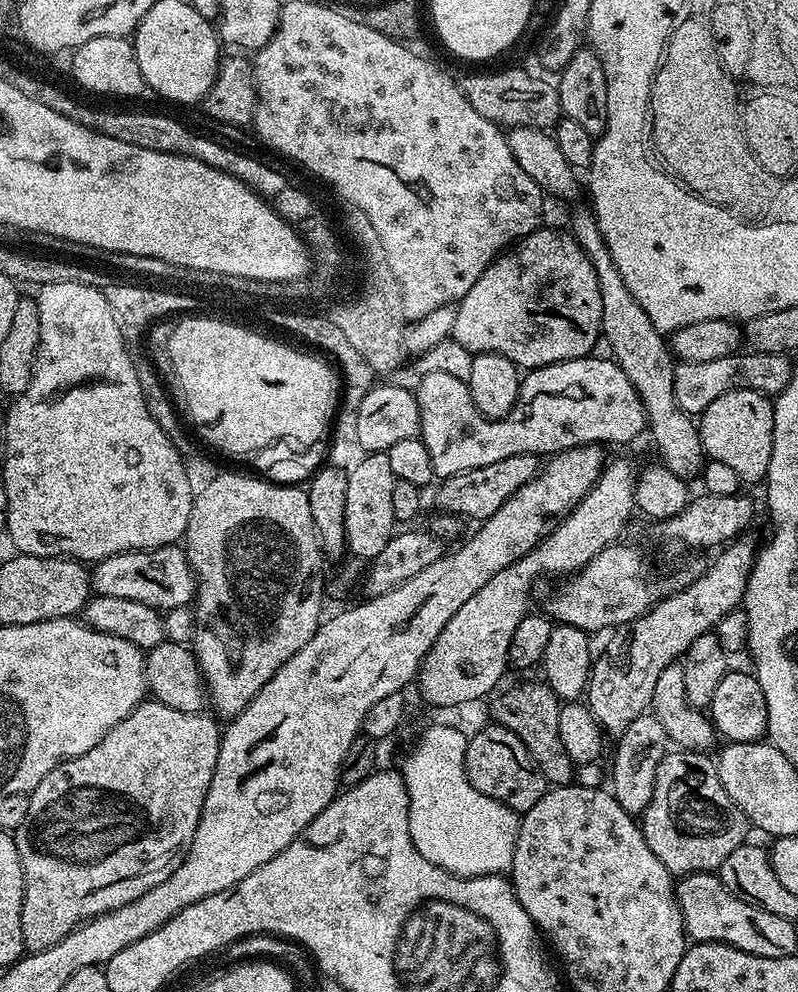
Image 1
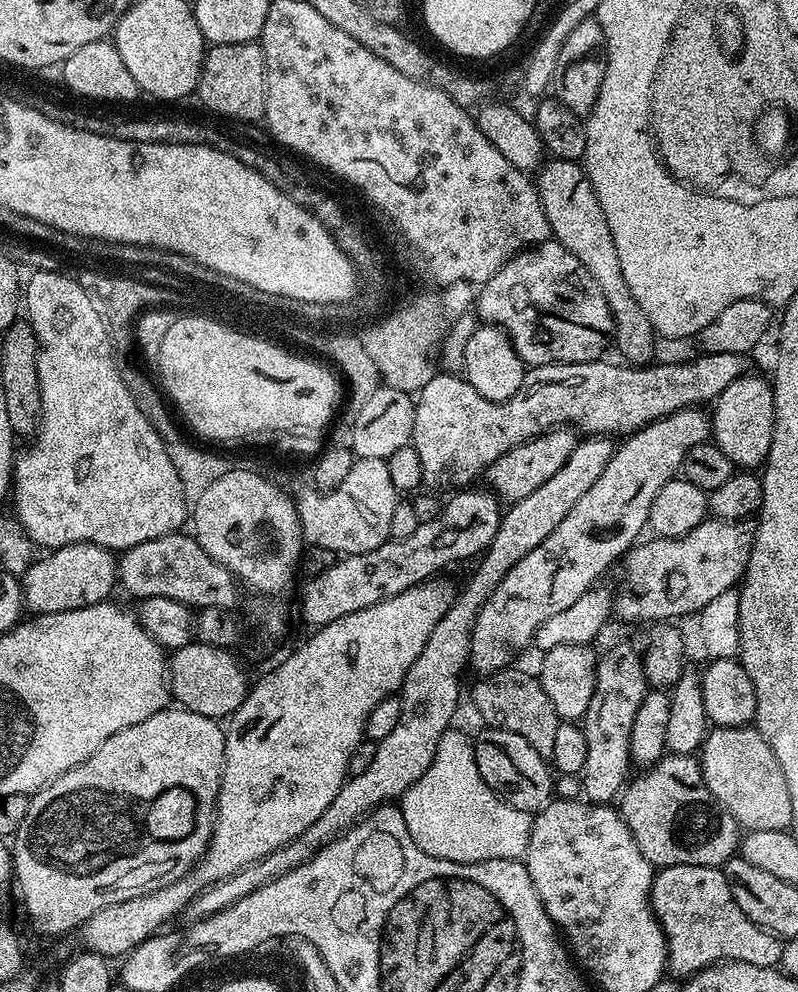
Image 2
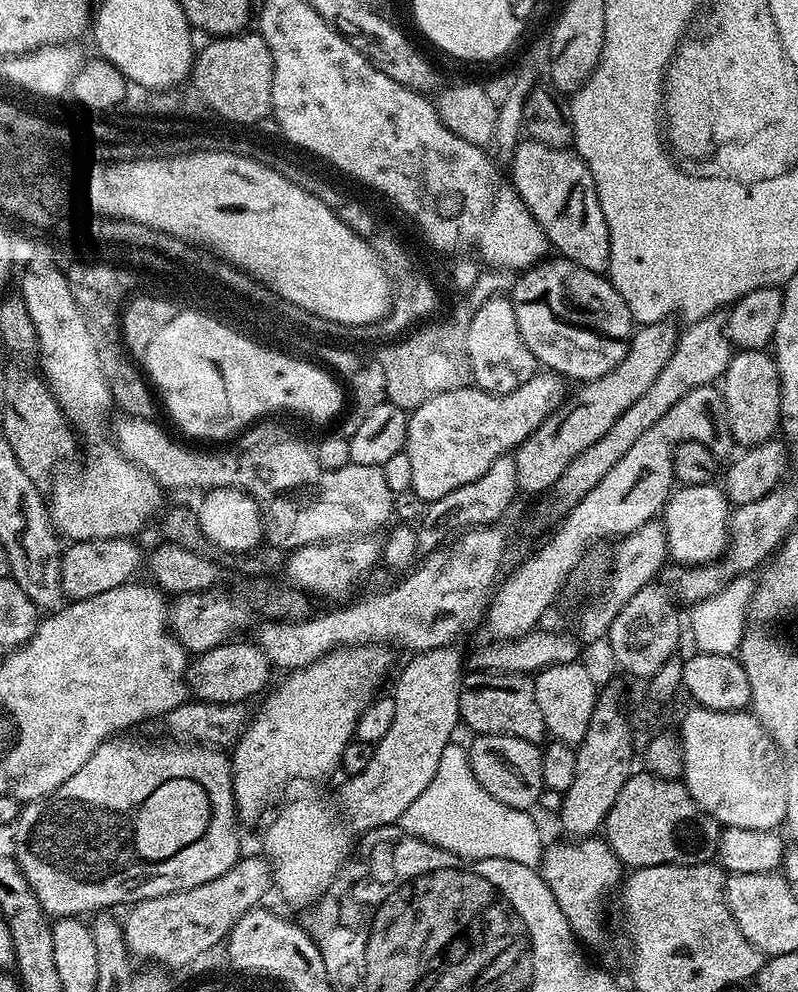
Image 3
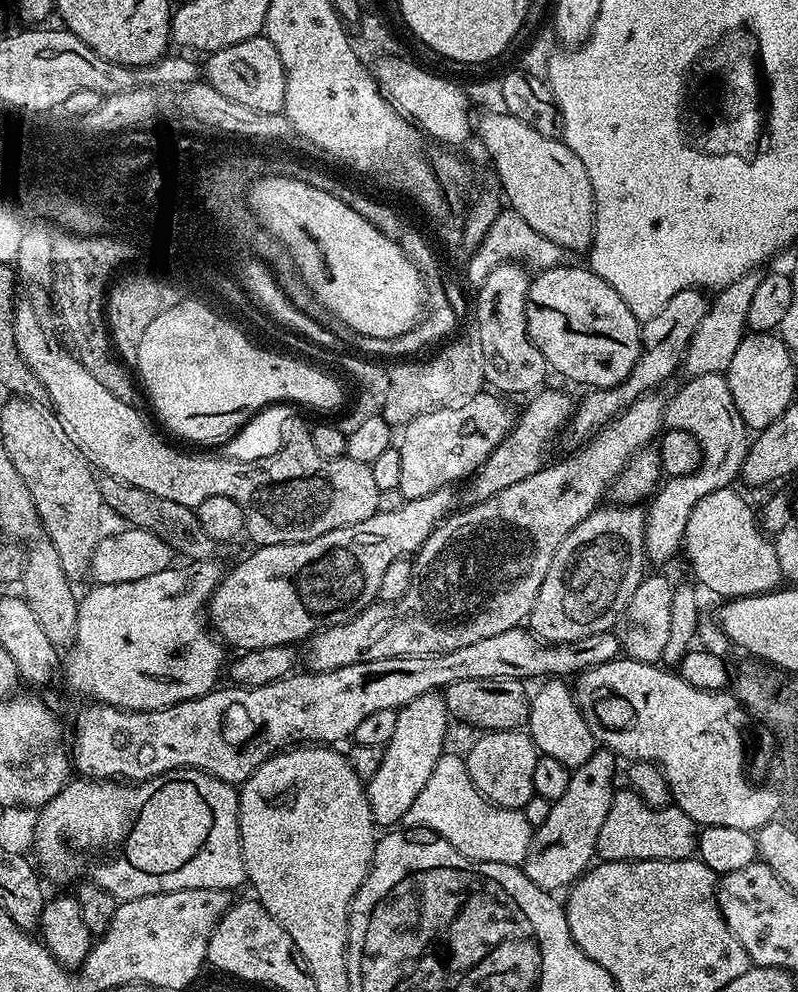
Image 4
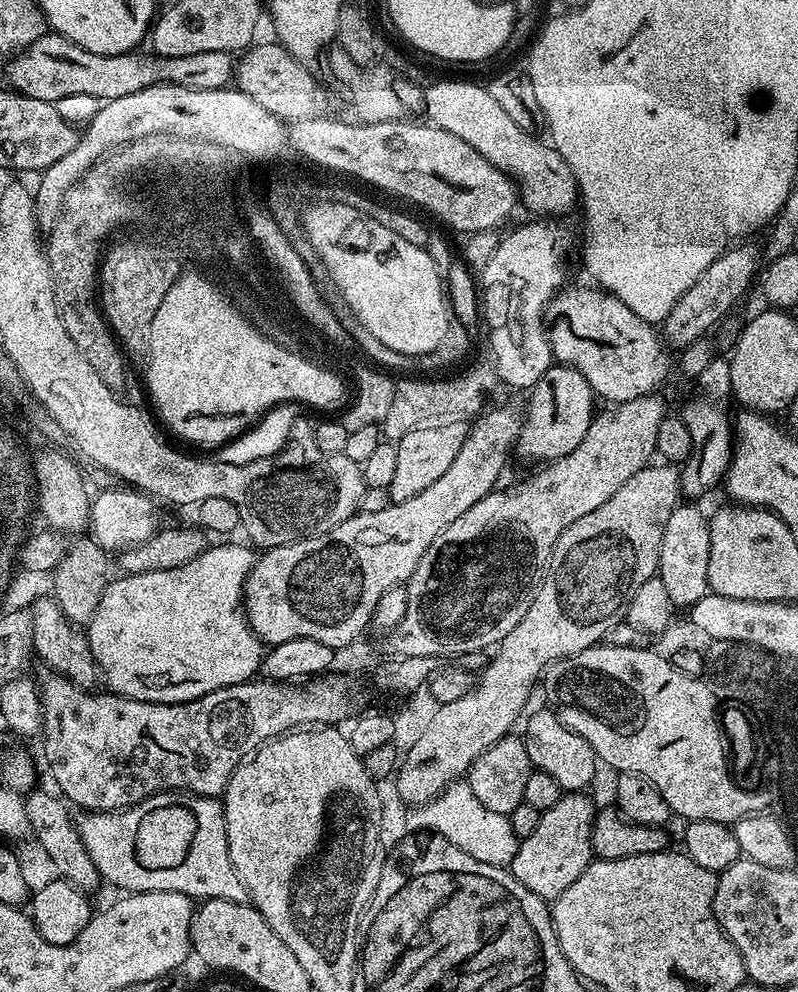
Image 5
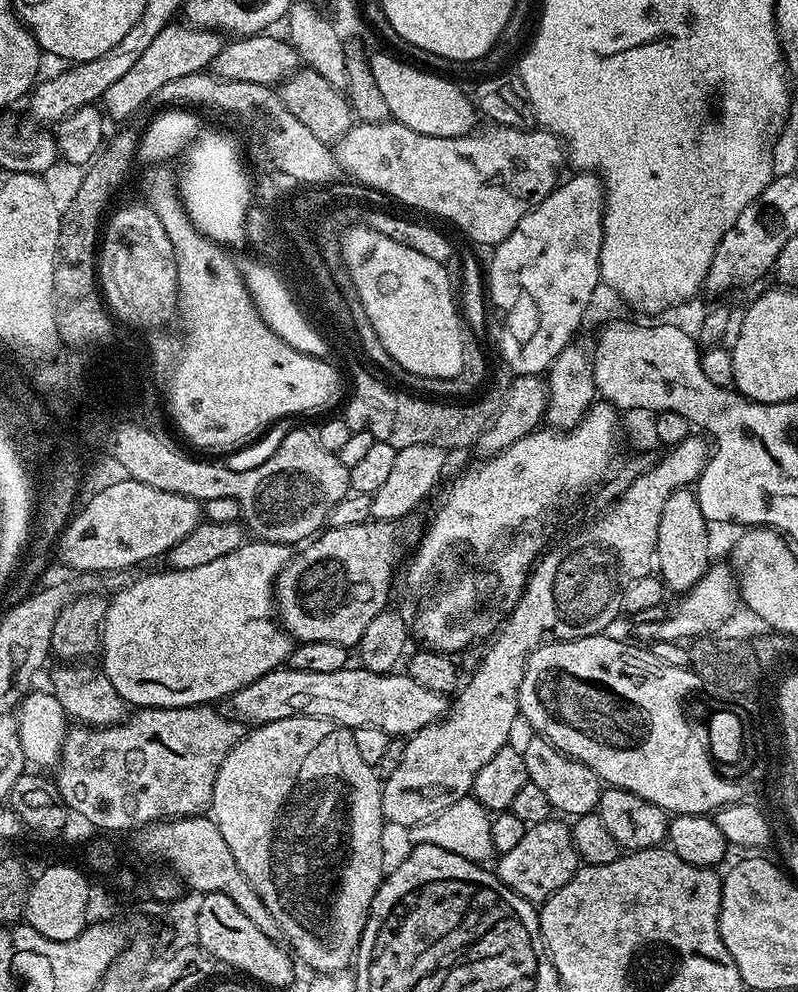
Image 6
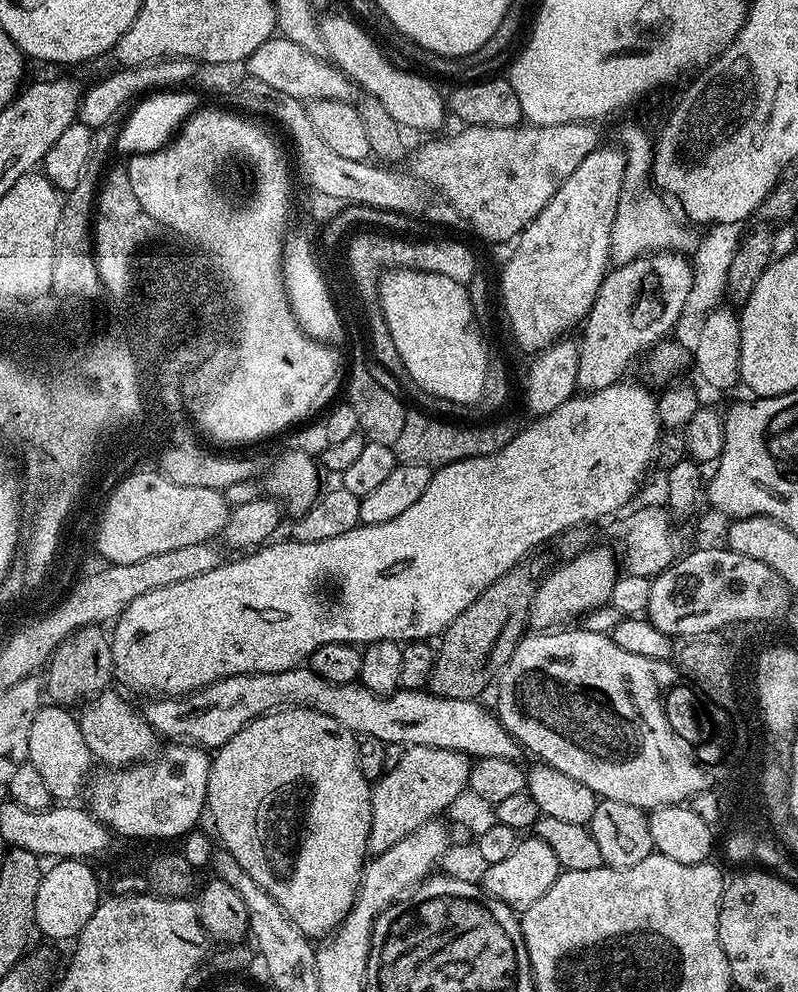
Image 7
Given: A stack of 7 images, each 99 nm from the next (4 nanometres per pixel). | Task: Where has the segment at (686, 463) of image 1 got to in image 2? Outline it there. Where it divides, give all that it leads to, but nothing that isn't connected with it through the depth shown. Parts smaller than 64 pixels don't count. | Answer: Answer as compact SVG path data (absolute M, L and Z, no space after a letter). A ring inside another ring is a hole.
M552 158L539 169L534 183L542 210L546 210L552 236L566 246L582 266L586 266L586 274L598 282L598 290L602 290L602 298L606 298L606 306L610 306L614 348L625 356L623 359L629 365L651 365L658 333L650 318L646 318L646 310L638 306L632 288L626 286L626 274L622 274L622 262L618 259L618 246L614 246L614 234L610 234L610 222L606 222L606 214L594 194L587 172L577 161Z

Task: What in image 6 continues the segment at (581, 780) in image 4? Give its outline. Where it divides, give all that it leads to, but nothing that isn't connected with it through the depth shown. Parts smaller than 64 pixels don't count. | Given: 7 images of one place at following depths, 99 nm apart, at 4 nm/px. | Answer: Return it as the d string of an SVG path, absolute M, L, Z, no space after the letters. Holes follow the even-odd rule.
M553 818L528 826L518 846L503 853L499 857L500 861L495 861L494 871L500 881L522 898L533 902L547 900L562 890L562 886L566 886L566 882L574 878L577 868L581 867L582 861L574 846L572 829L559 819Z

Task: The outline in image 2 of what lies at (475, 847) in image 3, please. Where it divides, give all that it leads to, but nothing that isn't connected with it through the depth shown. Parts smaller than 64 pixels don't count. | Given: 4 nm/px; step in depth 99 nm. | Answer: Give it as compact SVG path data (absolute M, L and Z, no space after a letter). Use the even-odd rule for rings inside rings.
M449 730L438 738L438 750L434 750L434 762L404 792L398 807L406 818L406 830L410 830L410 838L426 854L434 858L442 858L459 864L477 864L480 860L520 860L528 849L532 816L527 812L510 806L505 800L499 800L486 786L482 774L478 774L476 765L476 745L473 737L464 732Z

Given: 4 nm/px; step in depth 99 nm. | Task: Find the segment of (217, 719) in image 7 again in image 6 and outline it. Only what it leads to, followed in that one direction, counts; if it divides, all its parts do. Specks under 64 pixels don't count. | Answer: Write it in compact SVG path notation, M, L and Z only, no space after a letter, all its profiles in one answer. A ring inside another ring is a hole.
M281 666L235 692L230 698L230 712L248 726L278 722L282 718L313 716L333 720L343 728L378 726L378 730L386 730L390 738L407 738L440 719L448 711L450 700L445 693L418 686L418 682L406 674L396 675L395 671L371 672L362 666L330 670L326 674Z

